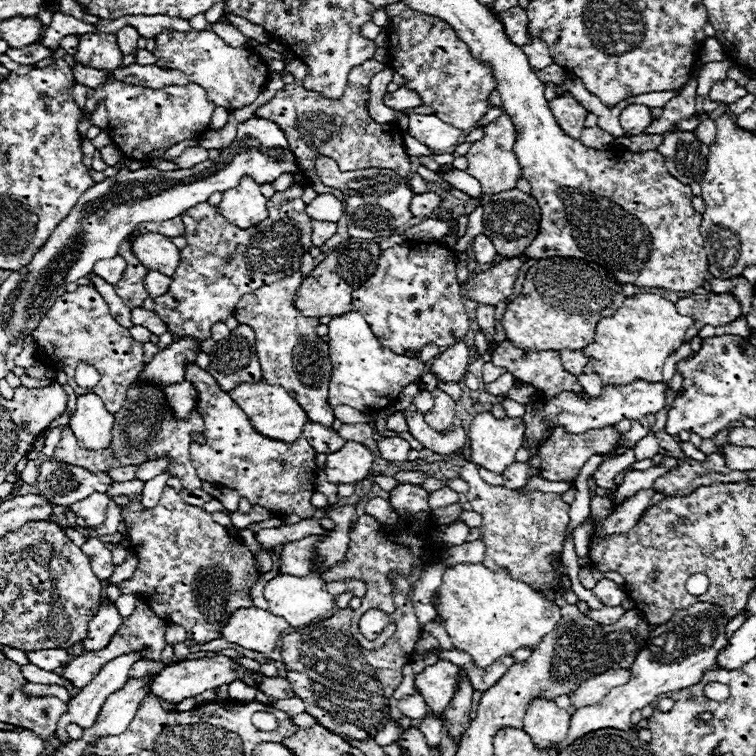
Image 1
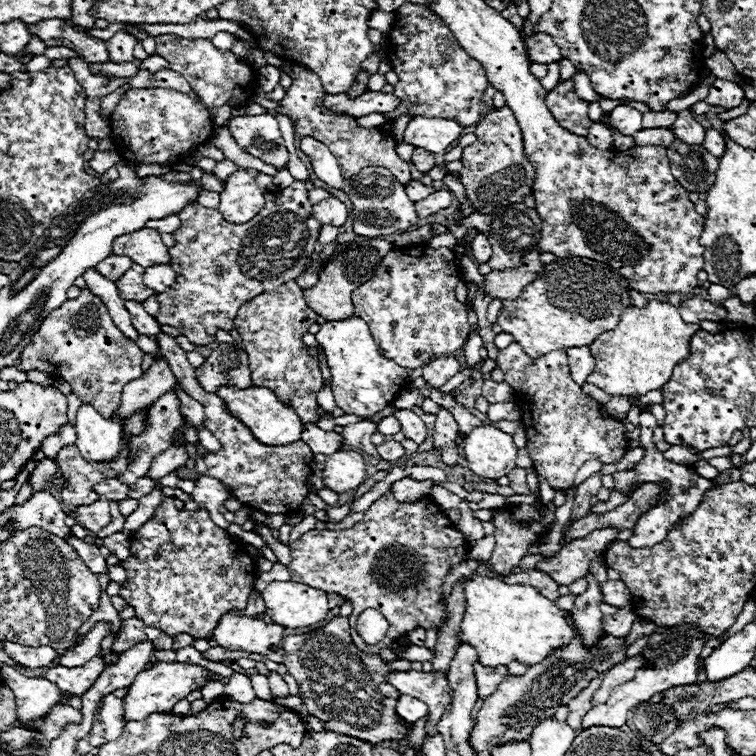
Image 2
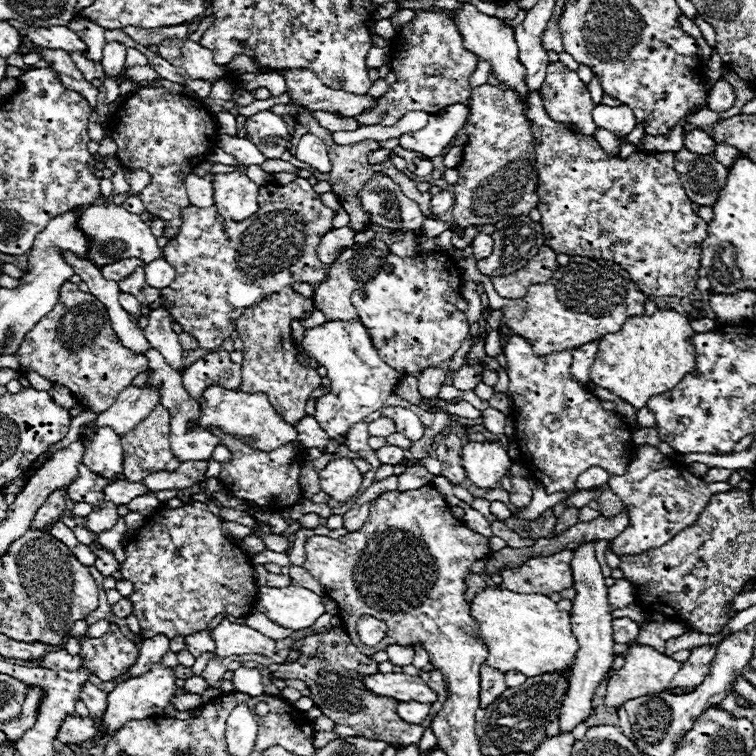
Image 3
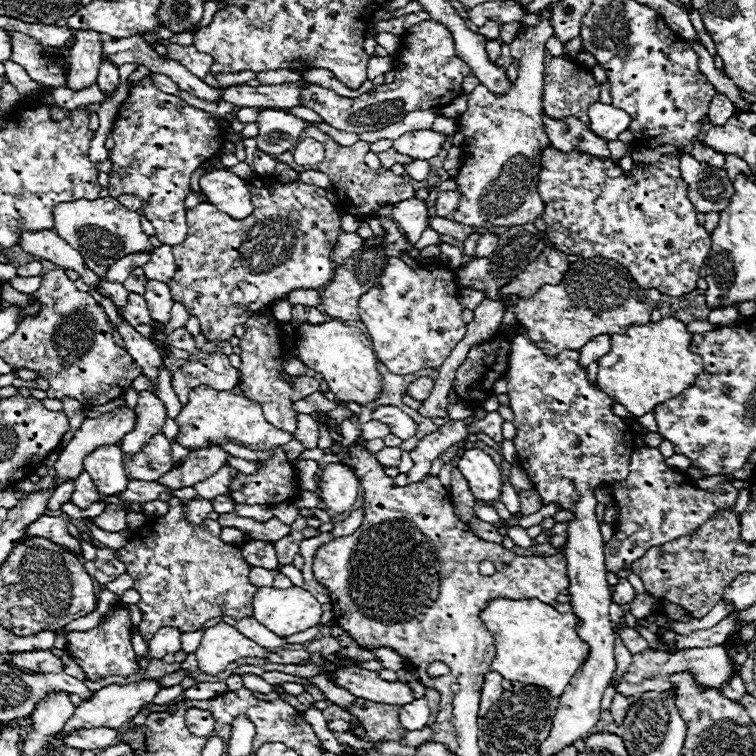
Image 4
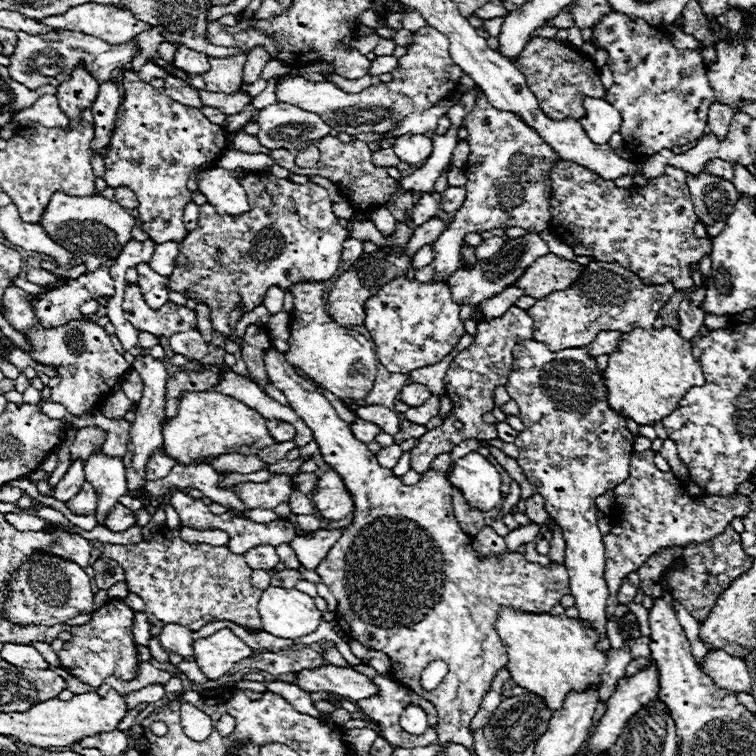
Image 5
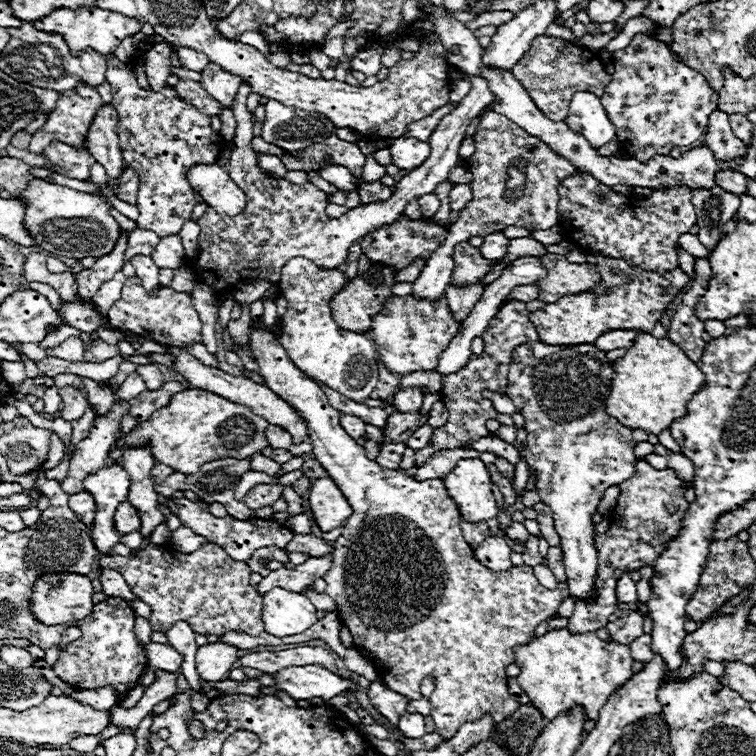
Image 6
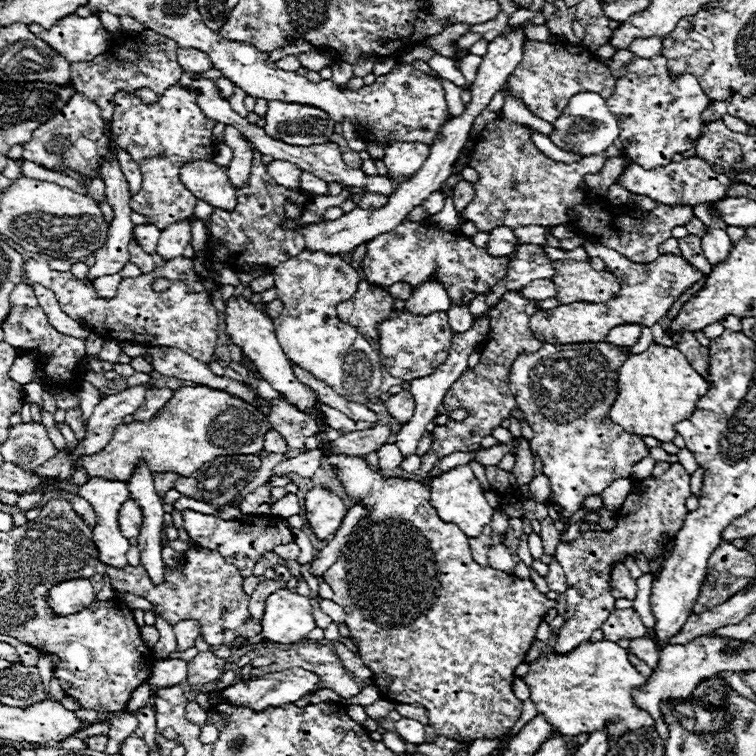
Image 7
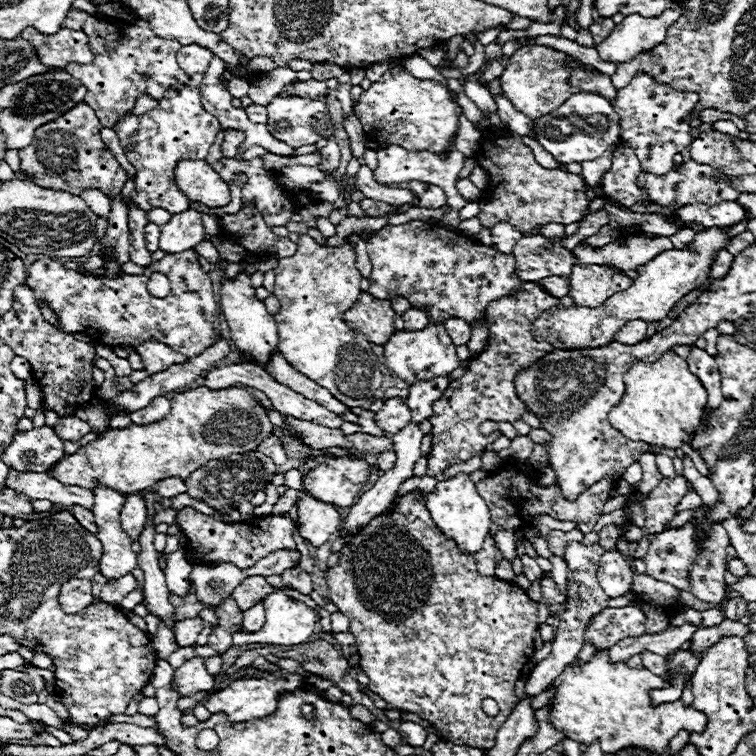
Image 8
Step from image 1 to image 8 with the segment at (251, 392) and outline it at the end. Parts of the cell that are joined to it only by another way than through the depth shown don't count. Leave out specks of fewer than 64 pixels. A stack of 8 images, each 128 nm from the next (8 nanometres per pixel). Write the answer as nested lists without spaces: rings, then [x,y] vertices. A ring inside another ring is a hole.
[[[206,386],[180,392],[172,396],[172,410],[162,422],[154,422],[154,426],[128,426],[124,430],[108,430],[98,440],[88,442],[78,452],[56,462],[48,474],[66,486],[80,486],[86,490],[94,490],[98,486],[110,486],[120,494],[136,494],[146,488],[152,488],[156,482],[164,478],[190,478],[194,470],[204,466],[210,460],[220,460],[230,454],[238,454],[242,450],[256,450],[258,442],[272,436],[274,426],[268,420],[268,412],[258,400],[248,394],[244,388],[224,388],[224,390],[208,390]]]

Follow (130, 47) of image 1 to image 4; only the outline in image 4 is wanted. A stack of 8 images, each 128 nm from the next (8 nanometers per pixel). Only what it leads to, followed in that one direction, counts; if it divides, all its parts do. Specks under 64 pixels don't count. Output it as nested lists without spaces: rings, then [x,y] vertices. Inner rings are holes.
[[[104,60],[98,72],[98,86],[106,94],[106,98],[112,98],[114,90],[118,88],[118,66]]]

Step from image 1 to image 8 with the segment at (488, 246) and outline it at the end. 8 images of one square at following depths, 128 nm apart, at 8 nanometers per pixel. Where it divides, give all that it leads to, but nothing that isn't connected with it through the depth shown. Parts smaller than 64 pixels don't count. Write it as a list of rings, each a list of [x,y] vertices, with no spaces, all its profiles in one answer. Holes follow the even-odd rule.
[[[498,222],[496,226],[492,226],[492,242],[494,242],[494,248],[504,252],[504,254],[510,254],[516,246],[516,242],[522,238],[524,234],[520,230],[516,230],[512,224],[508,222]]]

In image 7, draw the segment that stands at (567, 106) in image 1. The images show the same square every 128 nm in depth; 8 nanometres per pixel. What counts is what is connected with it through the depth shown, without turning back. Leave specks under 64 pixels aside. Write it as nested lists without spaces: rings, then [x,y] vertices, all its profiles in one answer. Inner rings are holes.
[[[528,40],[524,46],[522,62],[516,66],[514,74],[510,74],[506,82],[506,90],[520,98],[534,116],[554,122],[558,114],[566,108],[568,100],[578,92],[596,92],[602,98],[610,98],[614,94],[614,78],[606,66],[598,62],[598,58],[588,52],[584,46],[574,46],[568,42],[536,42]]]

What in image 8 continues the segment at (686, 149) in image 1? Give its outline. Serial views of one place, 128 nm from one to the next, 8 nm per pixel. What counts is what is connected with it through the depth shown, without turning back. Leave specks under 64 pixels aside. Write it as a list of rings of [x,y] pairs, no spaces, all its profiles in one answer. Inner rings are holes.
[[[720,250],[718,258],[714,260],[714,270],[710,270],[712,272],[710,278],[724,278],[730,272],[732,260],[734,260],[734,256],[728,250]]]

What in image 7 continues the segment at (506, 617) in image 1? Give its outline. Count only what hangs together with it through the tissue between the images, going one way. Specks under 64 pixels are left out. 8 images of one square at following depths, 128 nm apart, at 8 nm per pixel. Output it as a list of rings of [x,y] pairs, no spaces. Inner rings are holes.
[[[584,642],[578,650],[566,656],[538,658],[532,664],[532,672],[526,674],[526,684],[530,686],[530,700],[536,704],[562,736],[592,734],[596,730],[606,730],[608,740],[616,742],[626,732],[634,732],[644,726],[654,726],[654,718],[640,710],[632,700],[632,690],[646,684],[648,678],[642,676],[630,662],[628,652],[616,642]]]

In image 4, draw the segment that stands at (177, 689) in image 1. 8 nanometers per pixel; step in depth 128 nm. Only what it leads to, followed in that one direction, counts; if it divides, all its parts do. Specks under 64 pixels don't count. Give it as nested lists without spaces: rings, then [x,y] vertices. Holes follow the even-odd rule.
[[[140,680],[128,686],[120,686],[120,684],[110,684],[106,688],[100,688],[94,692],[92,698],[82,700],[80,706],[76,706],[74,714],[68,718],[64,730],[58,734],[58,740],[68,738],[70,734],[74,734],[80,728],[100,728],[100,726],[110,726],[114,730],[120,730],[130,718],[134,718],[140,712],[140,706],[150,702],[156,694],[158,694],[160,686],[158,680]]]

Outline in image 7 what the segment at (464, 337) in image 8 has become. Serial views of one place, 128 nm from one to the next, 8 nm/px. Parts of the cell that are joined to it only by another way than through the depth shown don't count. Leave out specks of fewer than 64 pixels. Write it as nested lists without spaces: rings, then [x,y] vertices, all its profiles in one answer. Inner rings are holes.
[[[450,306],[450,310],[446,310],[446,316],[448,316],[450,328],[454,330],[454,334],[466,332],[472,324],[472,316],[470,316],[468,306]]]

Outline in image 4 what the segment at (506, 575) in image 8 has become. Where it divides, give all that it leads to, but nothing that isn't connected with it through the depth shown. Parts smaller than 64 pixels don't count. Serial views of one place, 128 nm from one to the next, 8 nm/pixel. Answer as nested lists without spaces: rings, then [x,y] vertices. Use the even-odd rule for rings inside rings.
[[[472,518],[472,520],[468,522],[468,526],[470,526],[470,530],[472,530],[478,538],[482,538],[482,540],[486,540],[486,542],[502,544],[502,540],[504,540],[504,536],[500,536],[500,532],[498,532],[492,524],[482,522],[480,518]]]

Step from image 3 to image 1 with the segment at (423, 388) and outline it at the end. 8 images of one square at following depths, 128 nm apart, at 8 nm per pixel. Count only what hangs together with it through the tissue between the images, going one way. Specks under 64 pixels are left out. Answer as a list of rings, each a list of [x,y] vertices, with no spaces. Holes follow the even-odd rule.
[[[456,342],[456,346],[450,346],[438,358],[434,358],[428,370],[442,382],[460,382],[466,374],[468,364],[470,364],[468,346],[464,342]]]

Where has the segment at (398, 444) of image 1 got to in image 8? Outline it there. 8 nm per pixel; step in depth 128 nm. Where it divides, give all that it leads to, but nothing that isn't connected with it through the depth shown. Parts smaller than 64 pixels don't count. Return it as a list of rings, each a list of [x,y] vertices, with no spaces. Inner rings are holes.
[[[386,450],[386,452],[378,454],[378,458],[376,458],[376,466],[384,472],[394,468],[394,464],[396,464],[396,452],[394,450]]]

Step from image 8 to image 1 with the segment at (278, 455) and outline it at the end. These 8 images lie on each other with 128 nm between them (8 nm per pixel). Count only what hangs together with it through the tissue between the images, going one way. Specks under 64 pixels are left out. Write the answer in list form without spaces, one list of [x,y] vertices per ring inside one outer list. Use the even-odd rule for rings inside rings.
[[[292,274],[290,278],[282,278],[270,286],[262,286],[252,294],[246,294],[236,310],[234,318],[238,324],[246,324],[256,334],[258,358],[262,366],[262,382],[282,386],[300,406],[306,410],[310,422],[318,422],[322,426],[332,426],[334,412],[328,406],[328,382],[332,374],[332,364],[328,358],[328,344],[320,342],[316,334],[318,318],[302,316],[300,310],[294,308],[296,290],[302,284],[302,276]]]

